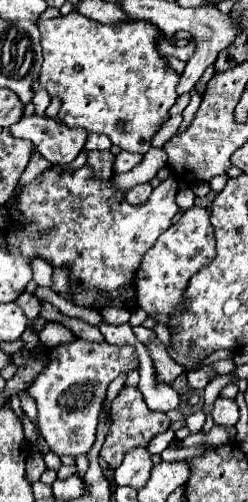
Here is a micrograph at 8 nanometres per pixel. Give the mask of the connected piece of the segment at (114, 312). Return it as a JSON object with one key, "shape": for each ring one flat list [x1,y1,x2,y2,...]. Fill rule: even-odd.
{"shape":[[106,306,100,310,100,316,104,322,110,324,124,324,130,318,130,310,128,308,120,308,120,306]]}

